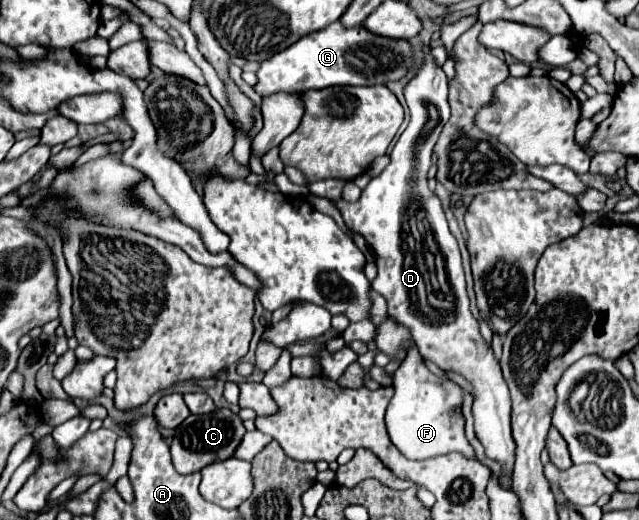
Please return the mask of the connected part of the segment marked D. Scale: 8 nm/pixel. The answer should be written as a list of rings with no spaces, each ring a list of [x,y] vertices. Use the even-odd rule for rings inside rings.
[[[429,45],[423,47],[423,55],[425,57],[419,63],[415,77],[403,89],[409,111],[411,111],[411,121],[409,121],[407,129],[403,131],[403,135],[399,137],[399,141],[395,143],[395,147],[391,151],[391,163],[385,167],[385,171],[381,175],[377,175],[375,179],[369,181],[369,185],[363,189],[357,203],[347,203],[347,201],[339,199],[337,207],[339,207],[339,211],[345,219],[345,225],[349,229],[353,229],[355,233],[363,235],[365,241],[373,247],[379,273],[373,279],[371,287],[373,287],[375,293],[385,297],[389,311],[391,311],[391,317],[395,317],[399,323],[409,327],[409,331],[411,331],[411,335],[413,335],[413,339],[415,339],[415,343],[421,351],[421,357],[427,359],[427,361],[433,361],[435,365],[439,365],[445,371],[453,371],[453,373],[463,375],[473,385],[473,409],[471,409],[471,413],[473,413],[473,423],[475,423],[475,435],[481,441],[485,455],[501,465],[501,475],[499,475],[501,487],[513,491],[511,471],[513,471],[513,463],[515,463],[515,441],[513,441],[511,423],[509,423],[509,413],[511,413],[509,387],[503,379],[501,365],[499,365],[497,357],[493,355],[493,349],[481,337],[479,323],[469,309],[469,297],[467,297],[467,291],[465,291],[465,273],[463,273],[463,265],[461,265],[461,253],[459,253],[455,237],[451,235],[451,231],[447,227],[447,219],[445,219],[441,201],[427,187],[427,171],[429,171],[429,165],[431,165],[433,145],[435,145],[445,121],[449,119],[449,105],[447,105],[447,83],[449,81],[447,81],[447,75],[443,73],[443,69],[437,65],[435,57],[431,55]],[[431,119],[435,121],[435,127],[425,133],[425,125]]]

